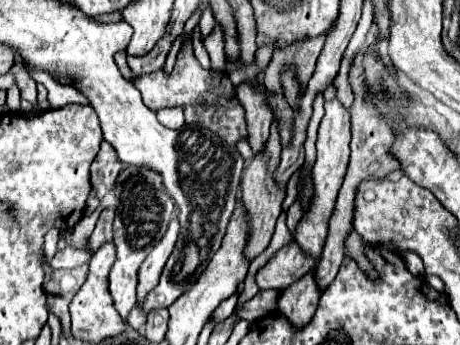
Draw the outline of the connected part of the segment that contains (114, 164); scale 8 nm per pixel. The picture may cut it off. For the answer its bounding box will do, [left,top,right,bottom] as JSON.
[92,141,124,197]

